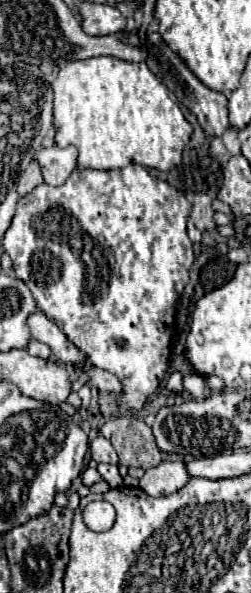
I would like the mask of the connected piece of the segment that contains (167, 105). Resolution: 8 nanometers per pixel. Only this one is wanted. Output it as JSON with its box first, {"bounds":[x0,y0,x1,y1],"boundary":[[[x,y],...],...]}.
{"bounds":[53,57,193,171],"boundary":[[[91,57],[67,63],[53,81],[55,93],[55,143],[59,147],[75,145],[79,149],[79,165],[87,169],[119,169],[125,161],[133,161],[159,171],[169,171],[181,163],[183,147],[189,143],[193,125],[181,113],[169,89],[152,73],[145,62],[131,63],[117,57]]]}

